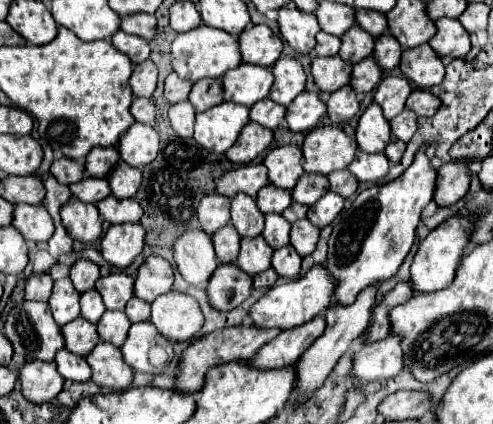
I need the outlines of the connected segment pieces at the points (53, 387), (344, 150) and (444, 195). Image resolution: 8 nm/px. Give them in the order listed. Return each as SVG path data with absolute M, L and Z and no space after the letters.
M30 361L20 369L22 395L32 403L46 403L54 399L64 385L62 375L56 371L56 363Z
M324 125L314 127L302 145L304 153L304 169L326 169L320 171L306 171L318 175L330 175L332 171L346 169L356 153L356 139L344 133L342 127Z
M452 159L450 163L444 163L438 169L436 195L434 195L434 201L438 205L452 205L468 193L472 181L470 163L472 161L468 159Z

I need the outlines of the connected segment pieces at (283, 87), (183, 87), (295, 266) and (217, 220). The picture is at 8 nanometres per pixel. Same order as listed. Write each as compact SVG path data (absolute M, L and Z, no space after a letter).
M280 57L272 65L272 73L274 73L274 83L270 87L268 97L286 107L296 99L296 95L300 95L304 91L306 73L304 73L300 61L292 59L292 57Z
M170 73L170 75L166 77L164 97L174 105L174 103L178 103L178 101L186 101L190 89L192 89L192 83L190 83L190 81L184 81L184 79L180 79L178 75Z
M292 245L288 247L282 247L282 249L276 249L274 251L274 257L272 257L272 267L274 271L280 275L280 277L286 277L286 279L294 279L298 277L300 273L300 255L294 251Z
M218 193L204 195L196 213L202 229L212 235L214 231L230 223L230 199Z

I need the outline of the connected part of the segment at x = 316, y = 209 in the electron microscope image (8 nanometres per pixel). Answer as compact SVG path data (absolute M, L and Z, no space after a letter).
M328 191L326 195L322 195L322 199L318 199L308 209L308 221L322 229L322 227L330 225L336 219L336 215L342 211L342 207L344 207L344 199L336 193Z

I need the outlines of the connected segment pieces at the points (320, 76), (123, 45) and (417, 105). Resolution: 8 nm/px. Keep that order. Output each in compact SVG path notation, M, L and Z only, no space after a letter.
M338 55L334 57L314 57L312 59L312 77L322 93L334 93L340 87L348 85L352 65L342 61Z
M116 31L112 35L112 45L122 51L124 55L128 55L128 59L136 65L136 63L142 63L148 59L150 55L150 47L148 43L142 39L142 37L136 37L136 35L128 35L124 31Z
M414 89L406 101L406 109L414 111L418 117L430 117L438 109L440 99L434 97L430 91L424 89Z

